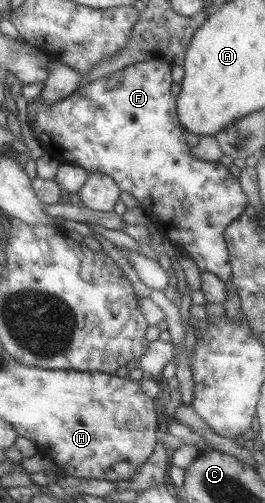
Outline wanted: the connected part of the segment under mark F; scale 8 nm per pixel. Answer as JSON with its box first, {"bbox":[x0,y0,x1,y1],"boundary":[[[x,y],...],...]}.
{"bbox":[27,60,249,283],"boundary":[[[149,60],[135,65],[129,65],[121,71],[116,71],[109,77],[102,77],[101,79],[91,83],[91,86],[85,86],[83,91],[77,91],[70,94],[67,98],[55,102],[55,104],[47,104],[43,98],[38,97],[28,104],[27,123],[32,130],[36,140],[39,141],[49,154],[58,156],[60,158],[67,158],[71,160],[73,164],[82,166],[87,169],[89,173],[105,173],[111,175],[116,183],[120,185],[120,189],[125,192],[131,193],[134,197],[137,197],[141,201],[141,207],[144,208],[147,215],[151,218],[152,223],[155,226],[156,237],[164,236],[170,241],[177,251],[177,255],[184,255],[190,257],[195,264],[197,264],[201,273],[213,272],[221,278],[225,283],[230,283],[233,277],[232,264],[230,263],[230,252],[228,249],[228,240],[225,237],[225,232],[228,227],[245,213],[245,209],[249,207],[249,199],[245,194],[240,179],[237,179],[229,168],[225,165],[221,165],[218,162],[209,162],[201,159],[196,159],[191,155],[192,148],[187,143],[187,130],[184,125],[181,124],[180,113],[177,109],[177,97],[173,97],[173,75],[171,75],[172,63],[163,60]]]}

